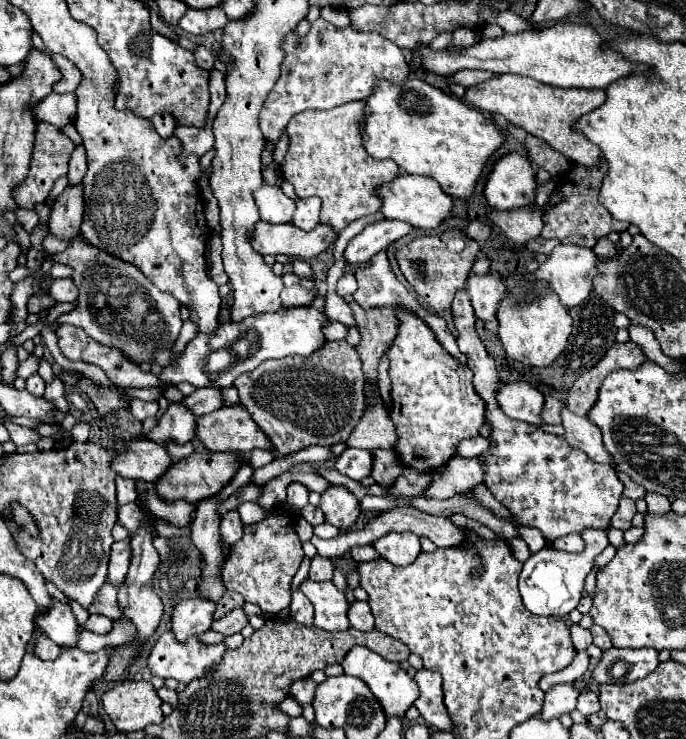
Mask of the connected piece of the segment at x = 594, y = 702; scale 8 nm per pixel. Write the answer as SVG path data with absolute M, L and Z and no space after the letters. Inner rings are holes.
M595 692L581 694L581 696L579 696L579 702L577 702L577 710L579 710L583 716L587 716L587 718L589 718L591 714L599 712L601 706L599 706L599 698L597 698L597 694L595 694Z

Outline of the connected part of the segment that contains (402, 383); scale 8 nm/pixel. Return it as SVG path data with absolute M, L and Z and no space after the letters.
M399 306L395 316L399 330L387 352L393 382L389 414L399 434L395 452L405 466L427 472L445 464L463 438L477 436L477 430L485 422L483 400L479 400L471 384L467 366L443 350L425 320Z

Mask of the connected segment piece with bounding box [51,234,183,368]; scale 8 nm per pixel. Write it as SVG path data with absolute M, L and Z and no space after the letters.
M79 234L69 240L65 252L51 256L51 260L63 262L73 270L71 280L79 290L77 306L67 312L67 324L83 328L85 334L99 344L121 350L121 354L135 364L155 362L165 368L179 358L179 354L173 352L173 344L183 326L179 316L181 306L171 294L161 292L147 280L137 266L87 244Z

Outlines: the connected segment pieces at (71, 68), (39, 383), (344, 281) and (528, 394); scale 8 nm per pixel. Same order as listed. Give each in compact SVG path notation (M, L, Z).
M51 56L51 58L53 58L55 68L63 74L63 78L55 84L53 92L59 92L59 94L63 94L63 92L75 92L75 88L81 82L81 74L77 72L75 64L71 64L65 56Z
M39 374L29 376L29 378L27 378L27 390L29 390L31 394L35 394L35 396L43 396L43 392L45 392L45 382L43 382L43 378L41 378Z
M345 272L345 274L339 278L339 282L337 282L337 294L345 298L345 296L351 296L355 290L357 290L357 280L355 280L355 276L353 276L351 272Z
M515 382L499 388L499 406L513 420L521 420L533 426L541 426L541 410L543 410L543 394L535 390L531 384Z

